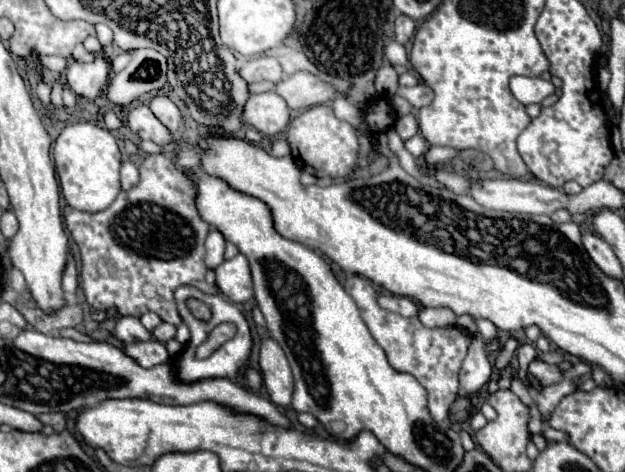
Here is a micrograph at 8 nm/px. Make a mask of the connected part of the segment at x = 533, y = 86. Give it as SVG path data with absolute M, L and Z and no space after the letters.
M514 76L510 80L510 90L522 104L540 104L546 96L556 92L552 82L530 76Z

